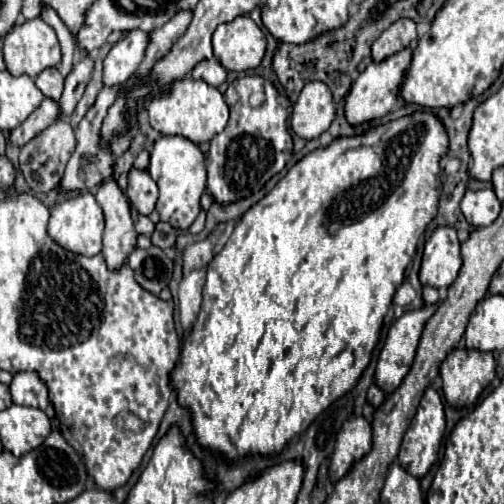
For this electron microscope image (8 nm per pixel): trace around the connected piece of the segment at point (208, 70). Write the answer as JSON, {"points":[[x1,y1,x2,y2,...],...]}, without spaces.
{"points":[[211,58,211,60,201,60,201,62,193,68,191,76,197,78,197,80,205,80,205,82,211,84,211,86,219,86,219,84,225,82,227,70,225,70,215,58]]}

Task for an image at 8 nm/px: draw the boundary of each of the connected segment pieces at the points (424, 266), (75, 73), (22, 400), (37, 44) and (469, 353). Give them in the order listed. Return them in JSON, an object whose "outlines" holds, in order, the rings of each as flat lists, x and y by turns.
{"outlines":[[[437,226,423,250,419,272,421,284,449,288,463,266,459,246,461,244,457,238,457,230,453,226]],[[85,56,83,60,75,62,73,70,65,78,65,90,63,90,63,96,59,100,59,118,73,114,79,98,85,92,87,82,91,80,91,72,93,72,93,58,91,56]],[[17,372,11,382,13,402,19,406,33,406,45,410,49,406,47,386,35,372]],[[37,18,15,26,3,38,3,56,13,76,29,74,37,78,45,68,53,68,61,62,61,48,55,30]],[[455,348,441,362,441,378,449,404,469,406,495,378,495,358,491,352]]]}

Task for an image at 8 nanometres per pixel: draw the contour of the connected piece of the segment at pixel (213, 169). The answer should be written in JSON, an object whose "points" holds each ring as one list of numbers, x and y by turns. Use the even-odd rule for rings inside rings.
{"points":[[263,76,237,78,229,84,225,102,231,110,231,118,227,128,211,140,207,158,207,192,217,204,231,204,249,198,253,192,259,192,275,174,287,166,293,154,293,138,287,128,293,106,287,96,279,94,271,80],[253,94,263,94,263,102,253,106]]}

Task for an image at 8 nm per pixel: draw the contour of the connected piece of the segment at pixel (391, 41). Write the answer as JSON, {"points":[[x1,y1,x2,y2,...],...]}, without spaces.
{"points":[[401,18,395,24,391,24,375,42,371,48,371,58,373,62,381,62,385,58,389,58,395,52,401,52,405,48,411,46,411,42,417,40,417,30,415,30,415,22]]}

